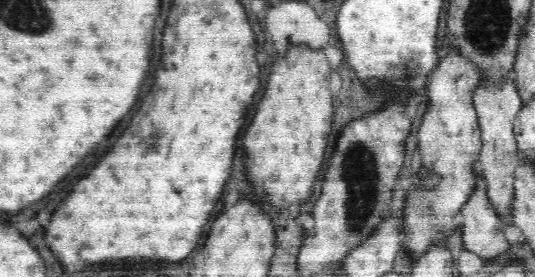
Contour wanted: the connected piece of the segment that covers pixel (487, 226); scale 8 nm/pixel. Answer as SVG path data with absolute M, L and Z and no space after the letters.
M478 168L476 173L482 183L462 207L462 239L466 251L489 260L509 249L510 243L504 236L509 222L502 220L491 206L482 170Z

